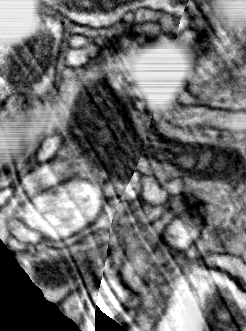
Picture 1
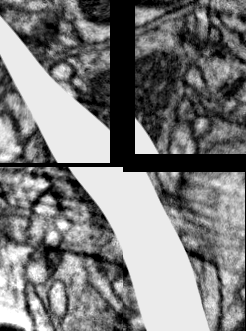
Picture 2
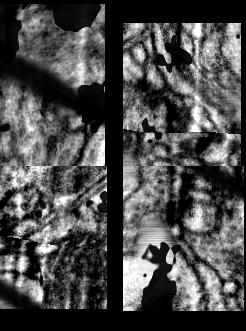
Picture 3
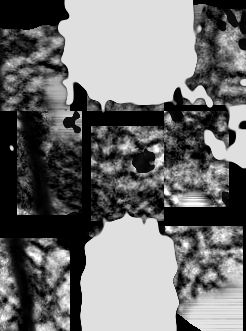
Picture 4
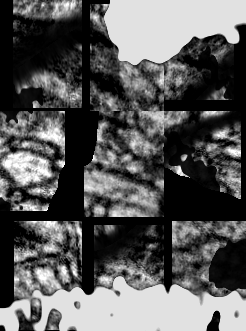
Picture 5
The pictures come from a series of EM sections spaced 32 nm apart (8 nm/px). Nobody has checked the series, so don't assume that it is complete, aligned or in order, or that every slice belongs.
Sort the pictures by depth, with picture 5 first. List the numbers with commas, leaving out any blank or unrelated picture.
5, 3, 1, 4, 2

